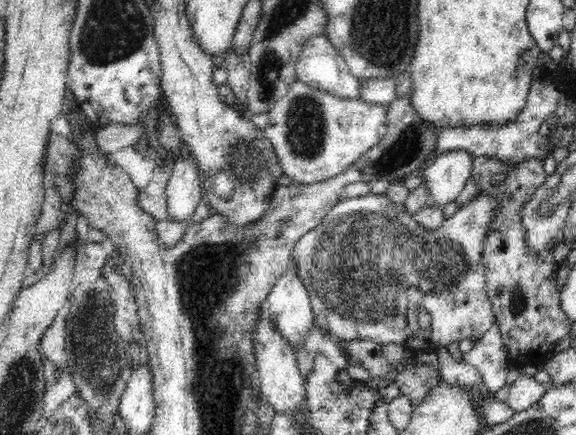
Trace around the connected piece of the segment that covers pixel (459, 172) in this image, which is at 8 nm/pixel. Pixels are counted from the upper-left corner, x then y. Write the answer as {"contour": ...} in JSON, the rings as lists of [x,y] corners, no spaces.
{"contour":[[[465,150],[438,152],[424,166],[422,180],[429,189],[431,206],[443,209],[455,202],[469,176],[474,156]]]}

